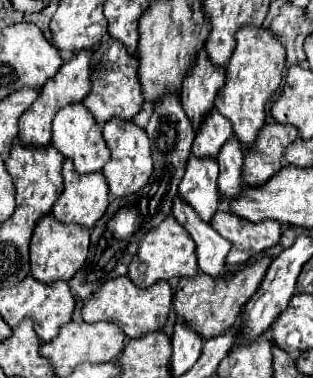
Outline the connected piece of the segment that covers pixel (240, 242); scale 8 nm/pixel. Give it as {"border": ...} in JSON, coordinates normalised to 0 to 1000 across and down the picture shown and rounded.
{"border":[[[706,556],[674,577],[674,598],[738,640],[738,661],[719,683],[725,698],[776,698],[834,661],[879,651],[898,630],[898,598],[872,582],[808,593]]]}

